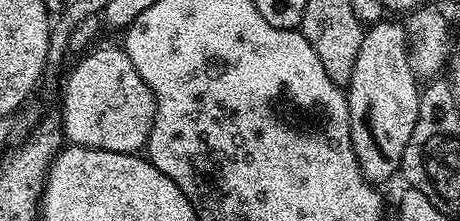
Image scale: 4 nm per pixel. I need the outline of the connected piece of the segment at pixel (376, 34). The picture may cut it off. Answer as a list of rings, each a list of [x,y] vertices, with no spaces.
[[[381,21],[367,28],[362,37],[362,45],[358,45],[358,57],[354,60],[354,73],[346,88],[348,112],[350,113],[350,141],[354,145],[356,160],[360,172],[369,181],[388,179],[400,171],[400,162],[404,156],[406,145],[410,145],[410,133],[414,133],[414,121],[418,119],[418,101],[421,88],[416,87],[418,76],[412,70],[412,62],[408,56],[408,32],[396,23]]]

